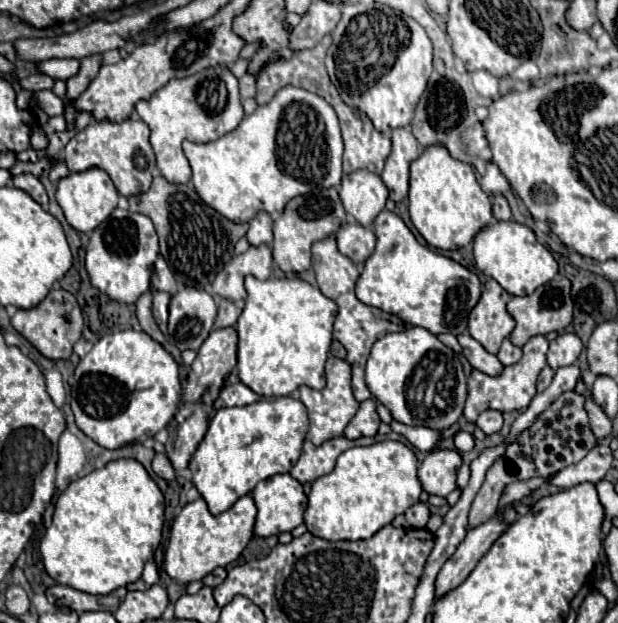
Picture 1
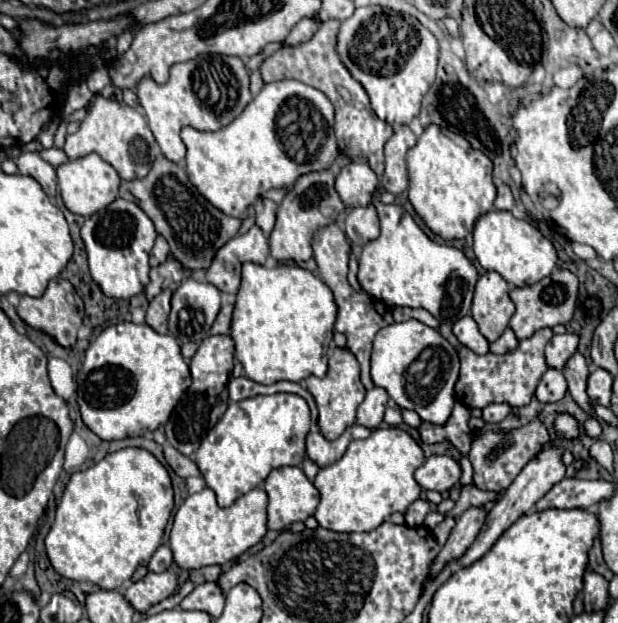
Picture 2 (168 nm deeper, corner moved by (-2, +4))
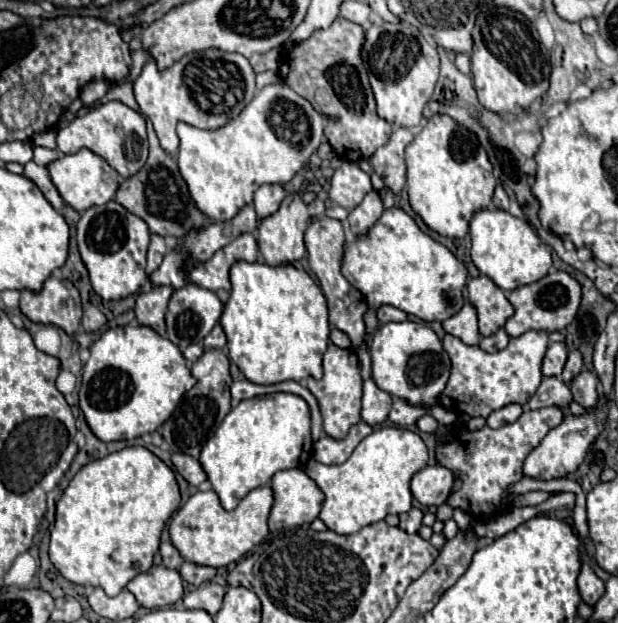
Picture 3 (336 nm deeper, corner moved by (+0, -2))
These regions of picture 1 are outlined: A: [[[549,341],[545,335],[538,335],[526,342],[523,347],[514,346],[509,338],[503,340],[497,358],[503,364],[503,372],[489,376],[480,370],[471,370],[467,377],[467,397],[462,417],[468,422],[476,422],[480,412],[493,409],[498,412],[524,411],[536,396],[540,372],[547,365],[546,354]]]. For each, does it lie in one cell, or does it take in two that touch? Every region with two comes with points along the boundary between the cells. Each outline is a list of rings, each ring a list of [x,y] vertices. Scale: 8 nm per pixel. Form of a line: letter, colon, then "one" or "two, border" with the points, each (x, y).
A: two, border (522, 347), (519, 359), (515, 363), (503, 367)

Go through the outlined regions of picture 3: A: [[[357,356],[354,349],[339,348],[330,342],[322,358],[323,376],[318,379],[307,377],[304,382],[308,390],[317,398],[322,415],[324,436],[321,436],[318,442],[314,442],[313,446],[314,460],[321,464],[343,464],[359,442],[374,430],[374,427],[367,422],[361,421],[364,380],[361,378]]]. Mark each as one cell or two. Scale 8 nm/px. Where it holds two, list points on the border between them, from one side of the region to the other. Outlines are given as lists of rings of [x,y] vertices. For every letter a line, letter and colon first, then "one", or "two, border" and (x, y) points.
A: two, border (360, 421), (354, 423), (341, 439), (336, 439), (327, 433), (324, 434)

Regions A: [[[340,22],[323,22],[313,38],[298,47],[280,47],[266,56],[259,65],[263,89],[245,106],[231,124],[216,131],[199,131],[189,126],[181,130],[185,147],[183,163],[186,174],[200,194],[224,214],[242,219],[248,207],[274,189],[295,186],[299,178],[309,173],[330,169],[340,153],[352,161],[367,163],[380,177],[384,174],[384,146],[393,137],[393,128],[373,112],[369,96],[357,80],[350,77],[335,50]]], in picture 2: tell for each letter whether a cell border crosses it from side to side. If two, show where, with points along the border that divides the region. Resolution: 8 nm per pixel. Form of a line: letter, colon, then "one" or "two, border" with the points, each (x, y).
A: two, border (264, 84), (291, 78), (316, 87), (334, 108), (334, 134), (340, 152)

